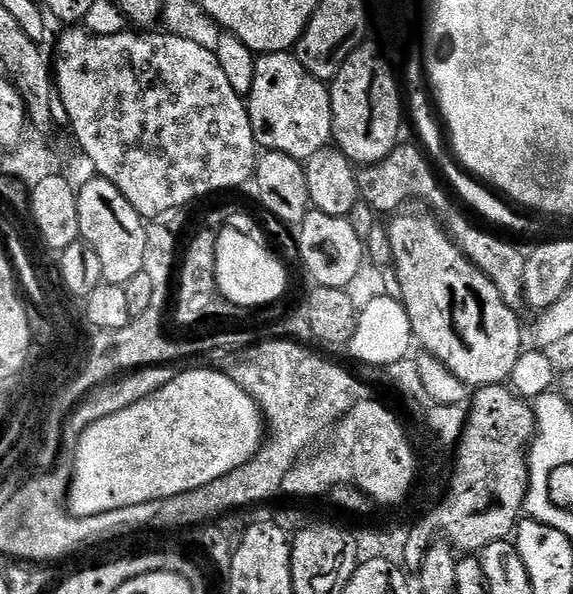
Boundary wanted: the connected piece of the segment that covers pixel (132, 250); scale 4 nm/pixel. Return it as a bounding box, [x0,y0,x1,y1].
[77,176,147,286]

